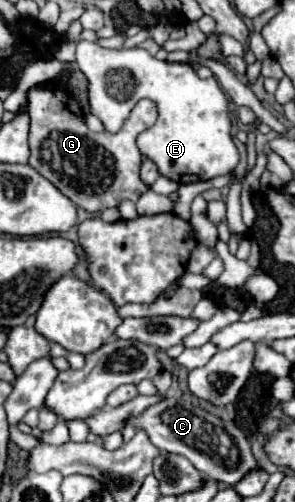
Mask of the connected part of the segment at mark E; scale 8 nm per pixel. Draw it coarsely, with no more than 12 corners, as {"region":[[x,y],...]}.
{"region":[[77,44],[89,106],[117,132],[149,98],[137,148],[175,182],[231,174],[215,78],[143,48]]}

